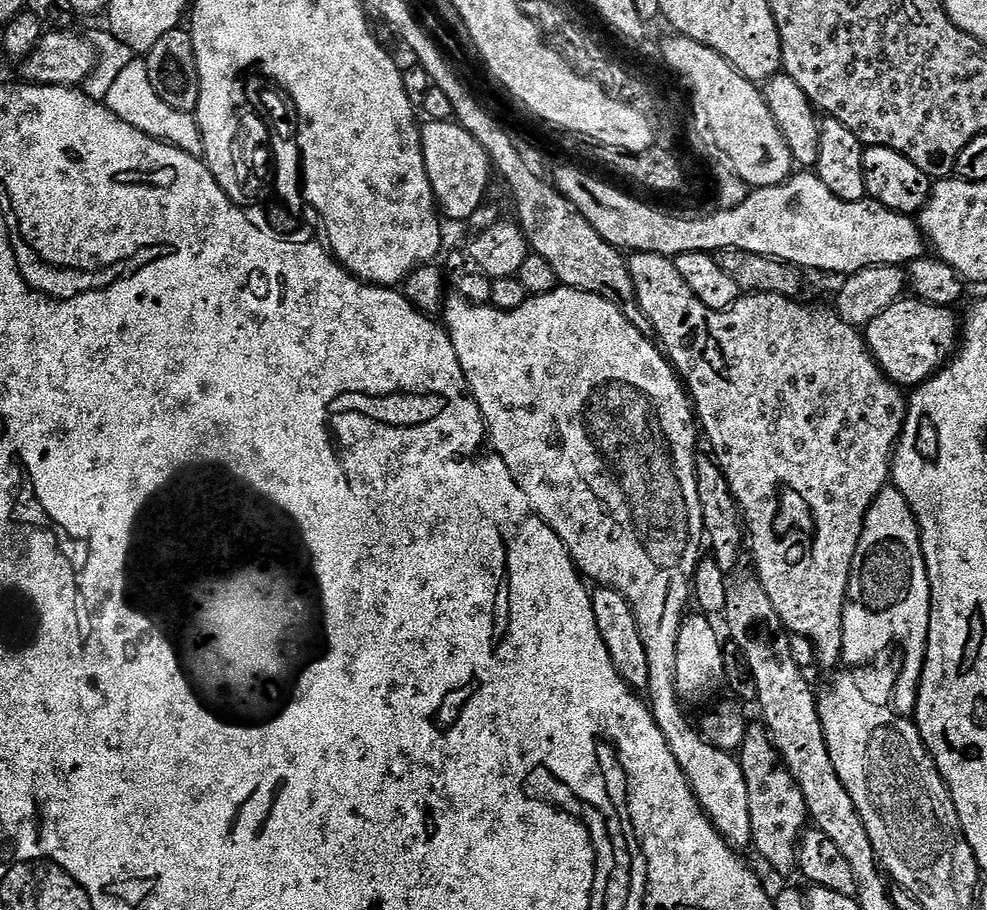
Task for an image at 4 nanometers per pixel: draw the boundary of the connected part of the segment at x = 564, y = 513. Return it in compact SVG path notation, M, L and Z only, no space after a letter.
M557 286L550 294L529 296L518 310L498 310L491 303L472 304L455 294L444 301L442 324L454 346L454 354L458 354L458 362L464 371L468 389L478 402L480 413L484 416L487 439L493 444L495 455L506 462L514 482L526 494L532 511L540 516L558 534L558 538L566 546L570 558L575 562L581 577L595 582L605 588L613 588L621 592L630 602L640 627L642 646L646 646L646 662L650 665L650 678L646 689L646 703L652 709L654 722L658 722L658 730L662 730L662 738L666 738L666 746L670 746L670 754L674 754L678 766L682 766L682 774L692 787L692 793L698 798L705 814L716 829L737 850L747 849L752 842L750 826L750 790L746 790L746 774L740 768L739 759L733 753L715 748L705 740L699 727L684 717L685 705L676 689L678 678L678 634L684 607L690 604L692 576L696 572L696 564L702 558L700 544L705 543L704 523L702 522L702 502L698 502L698 482L696 481L696 436L698 440L698 421L694 415L694 405L675 368L667 356L649 337L644 336L630 323L625 316L606 298L598 294L583 292L577 288Z

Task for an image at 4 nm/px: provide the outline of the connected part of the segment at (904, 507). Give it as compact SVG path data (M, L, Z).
M885 486L868 511L858 542L858 550L854 554L852 573L848 583L848 597L844 603L842 618L842 650L844 651L842 660L848 666L868 664L875 656L882 655L897 640L901 650L904 651L904 669L900 668L896 677L894 708L901 716L911 717L916 710L920 671L924 668L924 655L928 645L931 609L932 595L920 545L920 527L916 524L914 514L904 495L894 486Z

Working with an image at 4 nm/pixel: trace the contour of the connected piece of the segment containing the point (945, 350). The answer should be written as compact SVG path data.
M917 298L895 300L866 326L868 349L876 365L901 389L912 390L918 384L925 384L957 351L962 328L954 313L951 307L940 308Z

